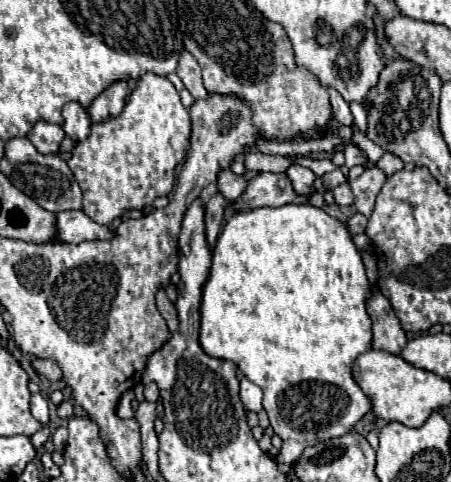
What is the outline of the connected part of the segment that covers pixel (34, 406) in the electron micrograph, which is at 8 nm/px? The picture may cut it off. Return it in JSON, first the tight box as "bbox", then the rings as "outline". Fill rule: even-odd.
{"bbox":[30,393,49,425],"outline":[[[38,393],[38,395],[32,395],[32,401],[30,401],[30,409],[32,409],[32,415],[42,423],[46,425],[49,420],[49,409],[44,401],[44,397]]]}

